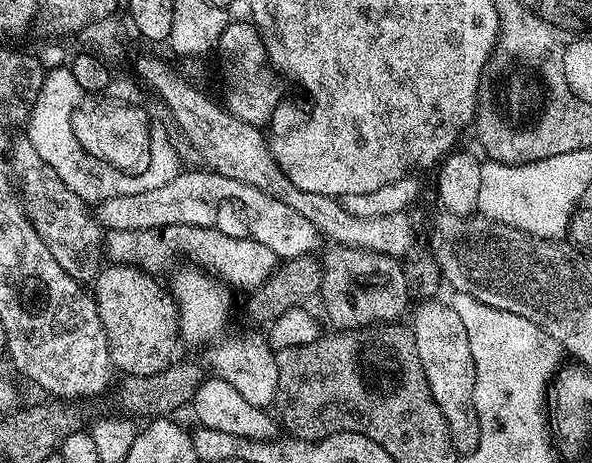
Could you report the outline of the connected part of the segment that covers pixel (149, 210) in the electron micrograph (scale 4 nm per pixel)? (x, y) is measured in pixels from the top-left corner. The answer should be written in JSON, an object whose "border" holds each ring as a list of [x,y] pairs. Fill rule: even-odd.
{"border":[[[209,168],[201,169],[183,169],[172,180],[168,180],[168,184],[164,188],[152,188],[148,192],[136,192],[128,196],[112,196],[93,207],[92,213],[94,218],[103,231],[106,232],[116,229],[162,230],[163,228],[178,225],[213,227],[218,222],[216,221],[218,209],[221,208],[222,203],[232,200],[246,210],[246,214],[249,217],[249,235],[254,237],[256,241],[259,241],[260,244],[264,244],[265,247],[272,248],[272,252],[275,253],[279,260],[299,258],[305,254],[313,255],[315,253],[314,249],[321,243],[323,244],[324,238],[319,233],[319,230],[310,224],[304,216],[300,216],[300,212],[288,208],[288,204],[284,204],[280,200],[260,192],[260,188],[252,188],[252,184],[244,184],[240,180],[232,180],[228,176],[220,176]]]}

